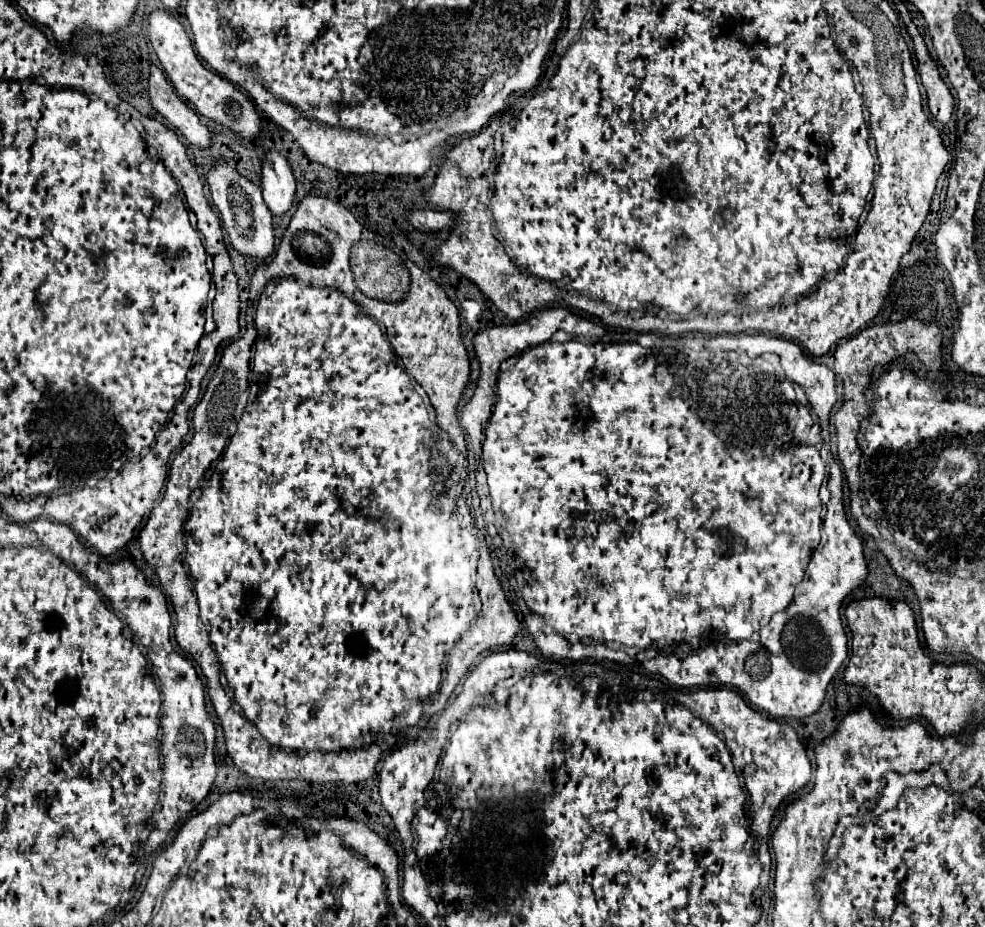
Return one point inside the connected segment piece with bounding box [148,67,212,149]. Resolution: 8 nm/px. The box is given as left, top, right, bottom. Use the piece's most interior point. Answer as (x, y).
(165, 100)

